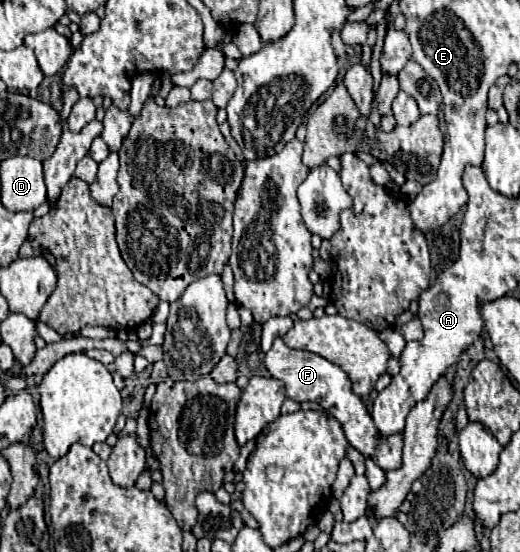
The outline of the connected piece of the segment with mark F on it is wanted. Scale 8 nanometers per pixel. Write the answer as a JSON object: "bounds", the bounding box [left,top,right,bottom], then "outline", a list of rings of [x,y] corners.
{"bounds":[265,337,403,471],"outline":[[[275,337],[271,351],[265,355],[265,367],[271,373],[271,377],[279,379],[285,383],[285,391],[287,397],[303,403],[303,401],[315,401],[319,403],[325,411],[331,411],[333,417],[337,421],[341,421],[345,437],[349,441],[349,445],[353,445],[357,451],[361,451],[365,457],[373,457],[373,461],[377,461],[377,465],[383,471],[391,471],[391,469],[399,469],[401,467],[401,449],[403,449],[403,435],[395,433],[393,437],[381,437],[373,425],[373,417],[367,411],[365,403],[361,401],[359,395],[353,393],[351,389],[351,381],[349,375],[329,363],[327,359],[309,353],[309,351],[295,351],[289,349],[281,337]]]}

